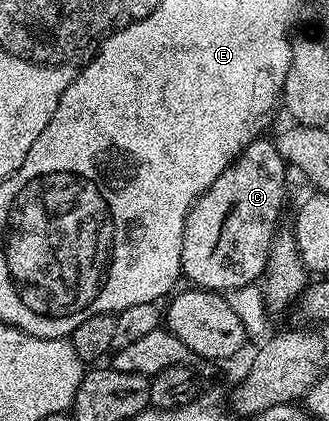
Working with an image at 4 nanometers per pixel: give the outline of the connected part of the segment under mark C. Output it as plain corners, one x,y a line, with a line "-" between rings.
260,136
239,153
213,180
213,184
204,194
199,195
191,206
185,220
185,232
181,244
182,277
188,278
188,283
204,290
226,292
242,286
258,283
267,269
269,252
280,225
279,217
283,214
283,201
287,198
289,183
287,181
288,165
277,152
274,141
270,137

